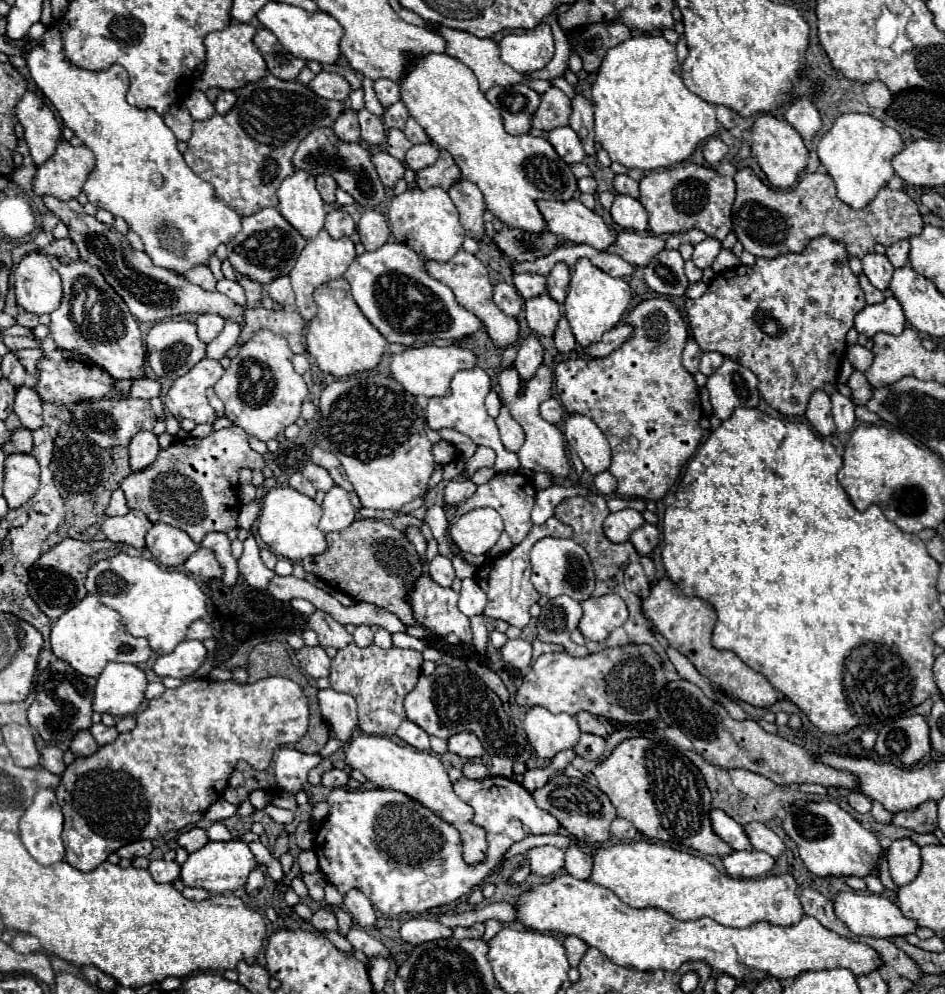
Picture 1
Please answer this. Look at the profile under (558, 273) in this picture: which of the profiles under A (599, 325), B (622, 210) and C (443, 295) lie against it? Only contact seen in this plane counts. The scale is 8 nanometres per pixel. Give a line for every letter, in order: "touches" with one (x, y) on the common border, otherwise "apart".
A: touches (567, 286)
B: apart
C: apart

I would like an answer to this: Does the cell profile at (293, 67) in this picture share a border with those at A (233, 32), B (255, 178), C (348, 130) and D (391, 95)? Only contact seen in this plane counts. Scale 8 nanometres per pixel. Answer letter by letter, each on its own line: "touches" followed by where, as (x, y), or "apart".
A: touches (259, 51)
B: touches (279, 77)
C: apart
D: apart

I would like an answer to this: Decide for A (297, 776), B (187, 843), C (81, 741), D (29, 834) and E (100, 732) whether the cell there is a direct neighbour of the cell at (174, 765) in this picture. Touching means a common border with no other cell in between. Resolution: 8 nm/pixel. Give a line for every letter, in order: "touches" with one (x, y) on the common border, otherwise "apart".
A: touches (278, 750)
B: touches (184, 829)
C: touches (88, 755)
D: touches (60, 807)
E: touches (111, 742)

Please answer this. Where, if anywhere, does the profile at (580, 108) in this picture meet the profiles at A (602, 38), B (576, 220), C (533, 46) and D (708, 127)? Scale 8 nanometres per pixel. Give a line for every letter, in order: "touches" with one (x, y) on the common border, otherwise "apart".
A: apart
B: apart
C: apart
D: touches (593, 124)

